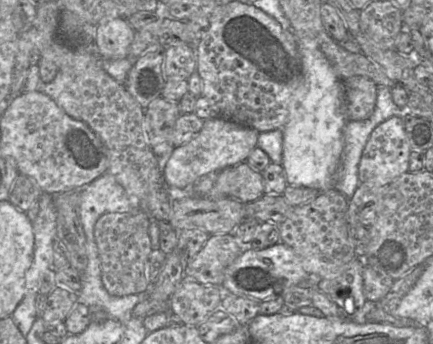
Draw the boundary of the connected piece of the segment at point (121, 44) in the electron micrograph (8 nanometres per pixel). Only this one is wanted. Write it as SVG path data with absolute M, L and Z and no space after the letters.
M113 18L97 25L95 47L102 60L128 57L135 30L123 18Z

